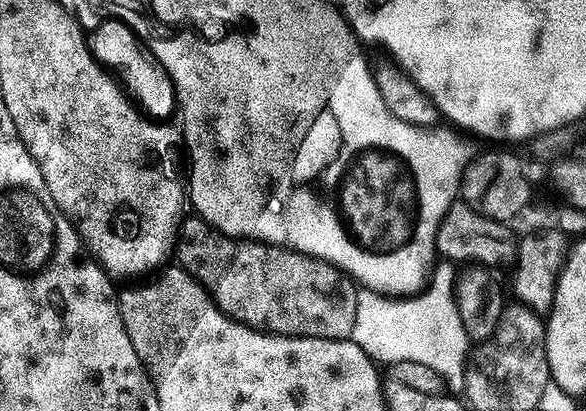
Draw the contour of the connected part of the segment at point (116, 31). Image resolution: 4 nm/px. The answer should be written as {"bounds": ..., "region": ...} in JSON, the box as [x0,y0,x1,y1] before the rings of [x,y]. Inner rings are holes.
{"bounds":[89,18,176,121],"region":[[[106,18],[102,22],[89,37],[93,57],[118,77],[126,94],[146,116],[156,121],[169,118],[167,116],[172,112],[174,114],[176,108],[176,93],[166,69],[148,55],[140,38],[129,26],[113,18]]]}

